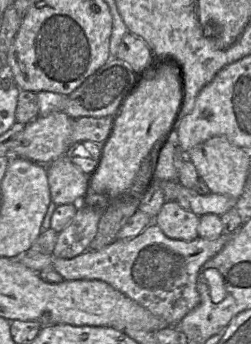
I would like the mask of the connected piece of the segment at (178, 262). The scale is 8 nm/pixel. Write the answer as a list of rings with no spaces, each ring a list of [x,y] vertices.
[[[152,223],[134,238],[116,240],[98,251],[88,249],[72,259],[29,250],[16,259],[37,273],[54,270],[67,281],[103,281],[170,326],[176,326],[200,302],[197,278],[201,267],[218,254],[234,235],[235,233],[222,234],[214,240],[198,236],[192,241],[184,241],[169,238]]]

